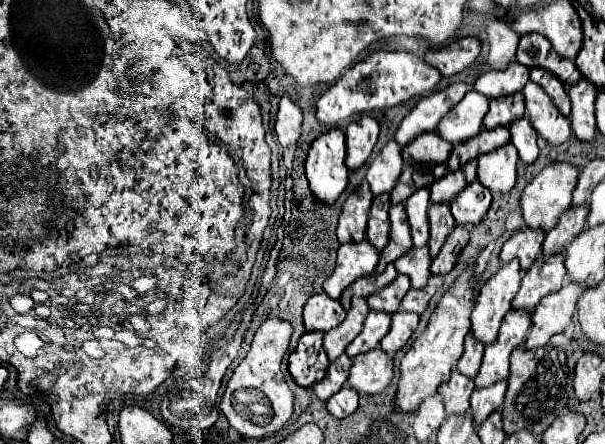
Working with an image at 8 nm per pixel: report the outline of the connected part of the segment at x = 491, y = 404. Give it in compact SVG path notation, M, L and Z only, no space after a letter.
M500 380L498 384L490 384L486 388L476 388L472 392L472 400L470 400L470 414L476 420L476 424L482 424L482 420L486 420L486 416L502 406L504 400L504 392L506 392L508 380Z

